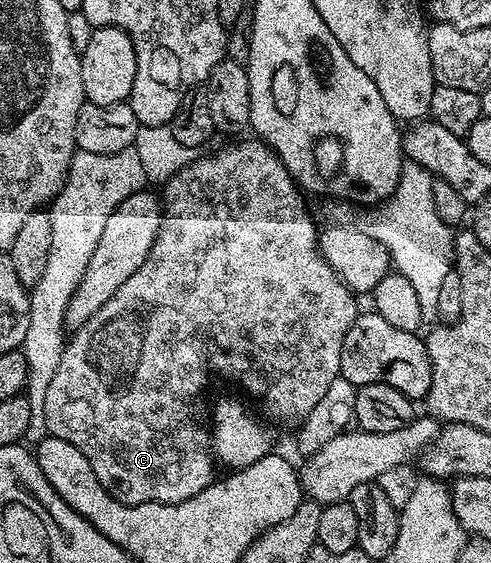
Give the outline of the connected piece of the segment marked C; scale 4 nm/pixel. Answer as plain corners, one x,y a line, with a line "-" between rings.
251,140
228,145
209,157
197,156
193,163
163,182
160,230
154,239
154,247
150,247
150,255
146,255
142,267
138,267
138,271
134,271
134,275
130,275
130,279
126,279
126,283
122,283
122,287
118,287
118,291
114,291
114,295
98,307
98,311
94,311
92,318
77,333
71,334
64,347
62,363
58,363
58,371
54,371
54,379
50,379
50,387
46,390
46,427
49,434
66,439
66,443
74,443
74,447
86,455
90,467
94,467
98,483
106,487
111,497
127,505
182,503
212,484
214,461
210,456
210,425
206,420
206,409
204,413
200,406
204,401
204,388
208,385
208,373
237,381
250,396
260,400
266,416
276,421
295,423
303,422
310,411
314,411
322,394
330,388
330,383
340,376
342,343
346,339
346,331
350,331
357,319
357,298
320,253
318,228
304,206
305,194
281,163
280,156
263,141

